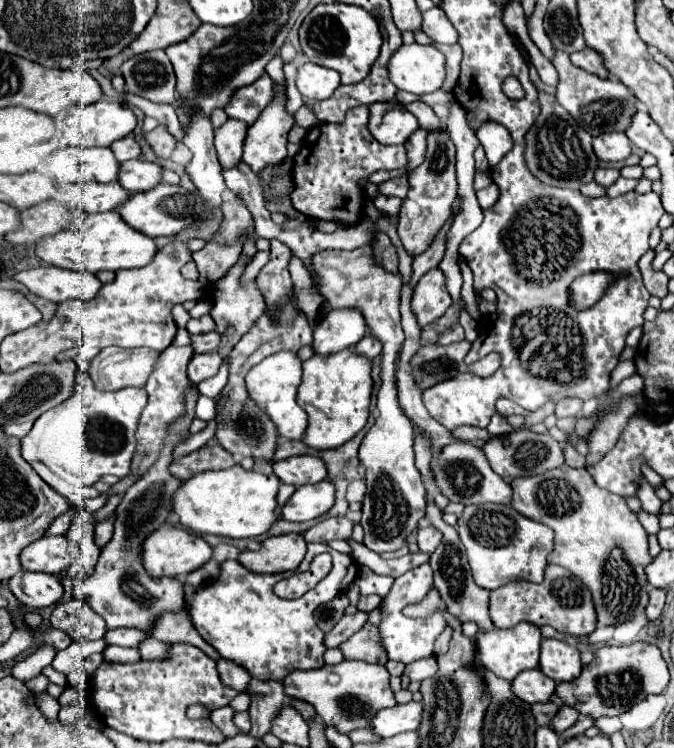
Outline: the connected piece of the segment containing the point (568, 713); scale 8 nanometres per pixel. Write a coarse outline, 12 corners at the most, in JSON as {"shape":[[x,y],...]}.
{"shape":[[562,706],[552,728],[564,732],[578,720],[574,708]]}

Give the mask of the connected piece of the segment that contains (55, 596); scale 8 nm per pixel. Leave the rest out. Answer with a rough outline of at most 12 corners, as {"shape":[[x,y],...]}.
{"shape":[[20,570],[10,578],[28,608],[60,602],[58,576]]}

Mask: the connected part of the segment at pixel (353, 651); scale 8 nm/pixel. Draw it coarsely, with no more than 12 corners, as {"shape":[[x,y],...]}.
{"shape":[[382,604],[340,648],[346,660],[386,664]]}

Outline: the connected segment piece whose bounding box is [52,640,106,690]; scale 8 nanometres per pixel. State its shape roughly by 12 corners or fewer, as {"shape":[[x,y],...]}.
{"shape":[[104,640],[72,642],[58,650],[52,668],[82,690],[82,662],[106,648]]}

